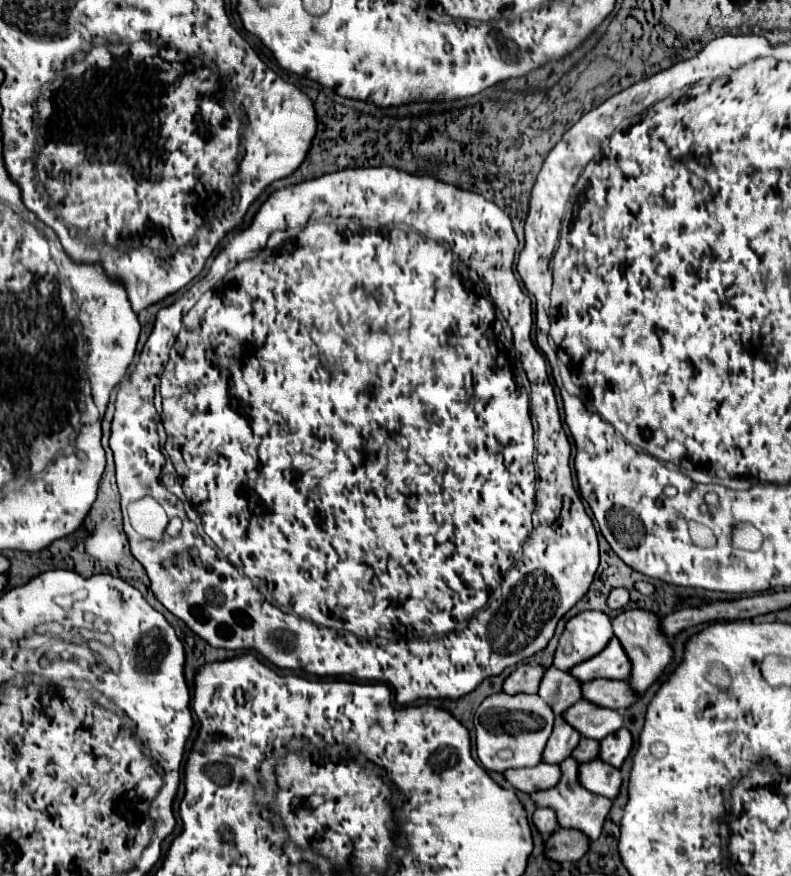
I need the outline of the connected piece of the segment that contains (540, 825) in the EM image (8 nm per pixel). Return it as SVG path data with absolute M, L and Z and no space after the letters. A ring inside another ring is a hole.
M537 808L533 812L533 824L535 828L543 834L543 838L547 838L551 832L557 830L557 818L555 818L555 812L547 810L547 808Z

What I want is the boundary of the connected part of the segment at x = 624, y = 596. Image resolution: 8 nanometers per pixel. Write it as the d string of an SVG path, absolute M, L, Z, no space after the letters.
M615 588L615 590L611 590L611 594L609 594L609 598L607 598L607 606L609 606L611 610L623 608L627 602L629 602L629 592L627 592L625 588Z

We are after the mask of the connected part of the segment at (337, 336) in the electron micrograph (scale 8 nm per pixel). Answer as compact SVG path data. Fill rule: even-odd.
M371 166L371 168L347 168L347 170L339 170L339 172L331 172L331 174L323 174L323 176L319 176L319 178L315 178L315 180L305 180L305 182L301 182L301 184L293 184L293 186L285 186L285 188L281 188L281 190L277 190L277 192L273 192L273 194L271 194L271 196L269 196L269 198L267 198L267 200L265 200L265 202L263 202L263 204L261 204L261 208L259 208L259 210L257 210L257 214L255 214L255 216L253 216L253 222L251 222L251 224L249 224L249 226L247 226L247 228L245 228L245 230L241 230L241 232L239 232L239 234L231 234L231 236L229 236L229 238L227 238L227 242L225 242L225 244L223 244L223 248L221 248L221 250L219 250L219 254L217 254L217 256L215 256L215 260L213 260L213 264L211 264L211 268L209 268L209 274L207 274L207 276L205 276L205 278L203 278L203 280L201 280L201 284L203 284L203 286L205 286L205 288L207 288L207 290L205 290L205 292L203 292L203 290L201 290L201 284L199 284L199 286L195 286L195 288L189 288L189 290L187 290L187 292L185 292L185 294L199 294L199 300L197 300L197 302L195 302L195 304L193 304L193 308L191 308L191 310L189 310L189 312L187 312L187 314L185 314L185 318L183 318L183 308L184 308L184 306L183 306L183 304L182 304L182 303L183 303L183 300L180 300L180 299L178 299L178 300L175 300L175 302L173 302L173 304L171 304L171 306L167 306L167 308L163 308L163 309L162 309L162 310L159 310L159 312L158 312L158 314L157 314L157 316L156 316L156 320L155 320L155 322L154 322L154 325L153 325L153 330L152 330L152 332L151 332L151 334L150 334L150 337L149 337L149 338L148 338L148 340L147 340L147 342L146 342L146 343L145 343L145 346L144 346L144 347L143 347L143 350L142 350L142 351L141 351L141 352L140 352L140 354L139 354L139 361L138 361L138 363L137 363L137 365L136 365L136 367L135 367L135 369L134 369L134 371L133 371L133 372L132 372L132 374L131 374L131 378L129 378L129 384L125 384L125 386L123 386L123 388L121 388L121 390L119 390L119 394L117 394L117 400L115 400L115 416L113 416L113 426L111 426L111 440L109 440L109 448L111 448L111 450L113 450L113 458L115 458L115 476L117 476L117 484L119 484L119 492L121 492L121 510L123 510L123 530L125 530L125 534L127 534L127 540L129 540L129 546L131 546L131 554L133 554L133 556L135 556L135 558L137 558L137 560L139 560L139 562L141 562L141 564L143 564L143 568L145 568L145 572L147 572L147 576L149 576L149 580L151 580L151 590L153 590L153 594L155 594L155 598L157 598L157 600L159 600L159 602L161 602L161 604L163 604L163 606L165 606L165 608L167 608L167 610L169 610L169 612L171 612L171 614L175 614L175 616L177 616L177 618L179 618L179 620L183 620L183 622L185 622L185 624L187 624L187 626L189 626L189 628L191 628L191 630L193 630L193 632L195 632L195 634L197 634L197 636L199 636L199 638L203 638L203 640L205 640L205 642L207 642L207 644L209 644L209 646L213 646L213 648L223 648L223 650L245 650L245 648L249 648L249 650L253 650L253 652L257 652L257 654L261 654L261 656L263 656L263 658L265 658L265 660L269 660L269 662L271 662L271 664L275 664L275 666L277 666L277 668L283 668L283 670L305 670L305 672L311 672L311 674L315 674L315 676L319 676L319 678L321 678L321 676L351 676L351 678L355 678L355 680L367 680L367 682L383 682L383 684L389 684L389 686L391 686L391 688L393 688L393 690L395 690L395 692L393 692L393 694L395 694L395 702L397 702L397 704L401 704L401 706L403 706L403 704L409 704L409 702L415 702L415 700L419 700L419 698L429 698L429 700L435 700L435 698L451 698L451 700L455 700L455 698L461 698L461 696L465 696L465 694L469 694L469 692L471 692L471 690L475 690L475 688L477 688L477 686L479 686L479 684L481 684L481 682L483 682L483 680L485 680L485 678L489 678L489 676L499 676L499 674L501 674L501 672L503 672L503 670L505 670L505 668L509 668L509 666L515 666L515 664L519 664L519 662L521 662L521 660L525 660L525 658L529 658L529 656L533 656L533 654L537 654L537 652L539 652L539 650L543 650L543 648L545 648L545 646L547 646L547 642L549 642L549 640L551 640L551 636L553 636L553 632L555 632L555 626L557 626L557 622L559 622L559 620L561 620L561 616L563 616L563 614L565 614L565 612L567 612L567 610L569 610L569 608L573 608L573 606L575 606L575 604L577 604L577 602L579 602L579 600L581 600L581 598L583 598L583 596L585 596L585 594L587 594L587 590L589 590L589 586L591 586L591 583L592 583L592 582L593 582L593 580L594 580L594 576L595 576L595 573L596 573L596 572L597 572L597 569L598 569L598 566L599 566L599 563L600 563L600 554L599 554L599 544L598 544L598 538L597 538L597 531L596 531L596 530L595 530L595 527L594 527L594 525L593 525L593 522L592 522L592 519L591 519L591 518L589 518L589 516L587 516L587 512L585 512L585 506L583 506L583 502L581 502L581 498L579 498L579 494L577 494L577 492L575 492L575 488L573 488L573 478L571 478L571 468L570 468L570 465L569 465L569 460L570 460L570 456L571 456L571 444L570 444L570 443L569 443L569 440L567 440L567 436L565 436L565 432L563 432L563 426L561 426L561 418L559 418L559 408L557 408L557 400L555 400L555 392L553 392L553 386L551 386L551 382L549 382L549 376L547 376L547 362L545 362L545 358L543 358L543 354L541 354L541 352L539 352L539 350L537 350L537 348L535 348L535 346L533 346L533 342L531 342L531 326L533 326L533 318L531 318L531 300L529 300L529 296L525 296L525 292L523 292L523 290L521 290L521 286L519 286L519 282L517 282L517 278L515 278L515 272L513 272L513 260L515 260L515 250L517 250L517 244L519 244L519 242L517 242L517 236L515 236L515 232L513 232L513 226L511 226L511 218L509 218L509 214L507 214L507 212L505 212L505 210L501 210L501 208L499 208L499 206L495 206L495 204L493 204L493 202L489 202L489 200L485 200L485 198L483 198L483 196L481 196L481 194L475 194L475 192L469 192L469 190L461 190L461 188L457 188L457 186L453 186L453 184L447 184L447 182L441 182L441 180L437 180L437 178L431 178L431 176L415 176L415 174L409 174L409 172L403 172L403 170L397 170L397 168L393 168L393 166L375 166L375 168L373 168L373 166ZM285 228L291 228L291 230L289 230L289 232L287 232L287 234L285 234L285 236L283 236L283 238L281 238L281 242L277 242L277 244L275 244L275 246L273 246L273 244L269 244L269 246L267 246L267 248L265 248L265 244L267 244L267 240L269 240L269 236L271 236L271 234L273 234L273 232L275 232L275 230L285 230ZM495 308L499 308L499 310L501 310L501 312L503 312L503 316L505 316L505 318L507 318L507 322L509 322L509 326L511 326L511 330L513 330L513 346L515 346L515 350L519 350L519 354L521 354L521 364L523 364L523 368L525 368L525 372L527 372L527 376L529 376L529 384L531 384L531 393L530 393L530 400L529 400L529 394L527 394L527 390L523 390L523 388L519 388L519 384L517 384L517 380L515 380L515 374L513 374L513 364L511 364L511 360L509 360L509 354L507 354L507 350L505 350L505 346L503 346L503 338L501 338L501 332L503 332L503 330L501 330L501 328L499 328L499 320L497 320L497 314L495 314ZM155 390L159 390L159 392L161 392L161 397L162 397L162 411L163 411L163 412L161 412L161 418L159 418L159 412L157 412L157 408L155 408L155 404L153 404L153 396L155 396ZM530 405L531 405L531 412L532 412L532 414L533 414L533 416L534 416L534 417L535 417L535 418L536 418L536 421L537 421L537 440L535 440L535 442L533 442L533 424L531 424L531 420L525 420L525 418L531 418L531 414L530 414ZM159 420L163 420L163 426L165 426L165 432L167 432L167 442L165 442L165 450L167 450L167 454L169 454L169 458L171 458L171 460L173 460L173 466L175 466L175 472L177 472L177 476L179 476L179 482L181 482L181 484L183 484L183 490L182 490L182 486L181 486L181 484L180 484L180 483L179 483L179 482L178 482L178 481L175 481L175 483L174 483L174 485L173 485L173 487L172 487L172 488L171 488L171 491L172 491L172 492L173 492L173 494L174 494L174 495L175 495L175 496L177 496L177 497L178 497L178 498L179 498L179 499L178 499L178 498L175 498L175 496L173 496L173 494L171 494L171 492L169 492L169 490L167 490L167 488L165 488L165 486L163 486L163 482L161 482L161 474L163 474L163 466L165 466L165 456L163 456L163 452L161 452L161 444L159 444L159 434L157 434L157 426L159 426ZM535 450L537 450L537 458L539 458L539 468L541 468L541 470L539 470L539 476L537 476L537 474L536 474L536 470L535 470L535 468L533 468L533 452L535 452ZM143 496L153 496L153 498L155 498L155 500L157 500L157 502L161 502L161 504L163 504L163 508L164 508L164 510L165 510L165 512L166 512L166 514L167 514L167 516L168 516L168 517L169 517L169 519L171 519L171 518L173 518L173 517L178 517L178 518L180 518L180 519L181 519L181 520L182 520L182 521L183 521L183 527L182 527L182 529L181 529L181 532L180 532L180 534L179 534L179 536L178 536L178 537L175 537L175 538L173 538L173 537L170 537L170 536L168 536L168 535L166 535L166 540L164 540L164 541L163 541L163 542L153 542L153 540L149 540L149 538L141 538L141 536L139 536L139 534L137 534L137 532L135 532L135 530L133 530L133 526L131 526L131 522L129 522L129 516L127 516L127 504L129 504L129 502L131 502L131 500L139 500L139 498L143 498ZM533 510L535 510L535 512L537 512L537 516L539 516L539 526L537 526L537 528L533 528L533 532L531 532L531 514L533 514ZM533 574L547 574L547 582L551 582L551 584L555 584L555 590L551 590L551 588L549 588L549 590L547 590L547 588L541 588L541 626L539 626L539 628L507 628L507 624L503 624L503 620L501 620L501 624L499 624L499 622L497 622L497 626L495 626L495 614L497 614L497 612L499 612L499 606L501 606L501 604L503 604L503 602L505 602L505 598L507 598L507 594L509 594L509 592L511 592L511 590L513 590L513 586L515 586L515 584L517 584L517 582L519 582L519 580L523 580L523 578L525 578L525 580L529 580L529 578L535 578L535 576L533 576Z

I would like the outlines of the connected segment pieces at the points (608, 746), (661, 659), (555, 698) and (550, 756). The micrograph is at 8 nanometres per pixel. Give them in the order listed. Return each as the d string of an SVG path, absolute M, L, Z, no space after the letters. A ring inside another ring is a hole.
M619 728L615 734L609 734L599 742L599 758L615 768L621 768L623 760L631 752L633 738L627 728Z
M625 610L611 622L613 634L621 642L623 650L631 662L631 676L627 682L631 684L635 694L645 692L659 678L659 674L665 670L665 666L673 658L673 650L669 646L667 638L661 634L659 622L661 620L653 612L647 612L647 610Z
M551 666L545 672L537 694L551 706L551 710L555 710L555 714L561 714L581 700L581 682L575 680L569 672Z
M555 718L553 732L551 732L549 742L543 750L543 762L561 764L563 758L571 756L571 752L575 750L579 740L581 740L581 736L577 730L567 726L567 722L563 722L563 718Z

